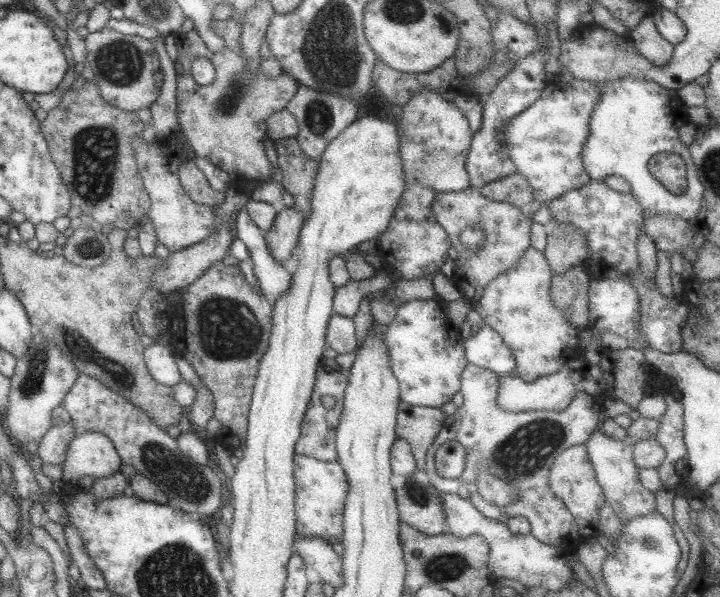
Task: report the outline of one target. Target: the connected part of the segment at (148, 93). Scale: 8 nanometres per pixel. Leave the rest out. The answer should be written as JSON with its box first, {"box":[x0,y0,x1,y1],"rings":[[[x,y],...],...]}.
{"box":[84,26,162,112],"rings":[[[104,26],[97,32],[88,32],[84,45],[86,66],[94,74],[93,81],[105,102],[127,112],[149,108],[162,85],[158,54],[150,39],[122,35]]]}

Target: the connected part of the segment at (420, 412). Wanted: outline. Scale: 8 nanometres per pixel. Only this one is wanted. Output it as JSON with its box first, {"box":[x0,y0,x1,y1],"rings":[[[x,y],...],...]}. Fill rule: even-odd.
{"box":[394,401,446,471],"rings":[[[399,401],[394,433],[397,439],[409,443],[419,471],[425,471],[427,448],[445,420],[446,415],[438,408],[411,406]]]}

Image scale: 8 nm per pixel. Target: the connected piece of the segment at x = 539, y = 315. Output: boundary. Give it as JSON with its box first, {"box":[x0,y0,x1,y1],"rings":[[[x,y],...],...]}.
{"box":[473,246,583,383],"rings":[[[530,246],[519,257],[519,261],[515,265],[491,280],[485,286],[482,296],[473,301],[473,309],[481,316],[482,322],[493,328],[511,351],[516,362],[515,374],[525,382],[531,383],[537,378],[553,374],[569,361],[575,361],[582,357],[581,351],[575,351],[575,348],[577,348],[583,332],[571,327],[549,299],[552,274],[543,253]]]}

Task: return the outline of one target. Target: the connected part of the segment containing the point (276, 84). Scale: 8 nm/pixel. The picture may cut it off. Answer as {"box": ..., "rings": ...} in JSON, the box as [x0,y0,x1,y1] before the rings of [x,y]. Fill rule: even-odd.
{"box":[173,17,297,195],"rings":[[[231,17],[225,20],[213,20],[209,28],[223,40],[223,49],[218,52],[212,52],[205,47],[203,40],[197,35],[193,28],[188,32],[174,33],[174,45],[177,51],[177,60],[173,64],[177,73],[176,80],[176,111],[177,122],[179,122],[180,131],[184,135],[189,147],[193,149],[195,156],[205,158],[231,178],[231,184],[244,194],[251,195],[255,188],[271,180],[271,164],[265,157],[264,139],[266,132],[266,120],[269,114],[277,112],[284,108],[289,99],[297,90],[297,81],[289,77],[289,73],[282,71],[279,77],[271,78],[261,71],[253,73],[247,71],[245,67],[245,55],[241,53],[241,27],[239,23]],[[195,60],[204,60],[214,66],[215,78],[207,85],[199,85],[191,76],[191,62]]]}

